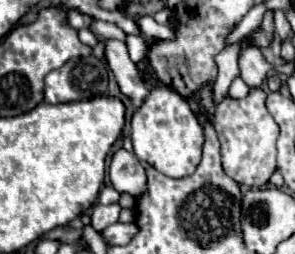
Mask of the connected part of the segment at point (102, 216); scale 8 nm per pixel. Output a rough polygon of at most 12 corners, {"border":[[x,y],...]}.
{"border":[[94,204],[92,228],[102,232],[120,216],[120,204]]}

